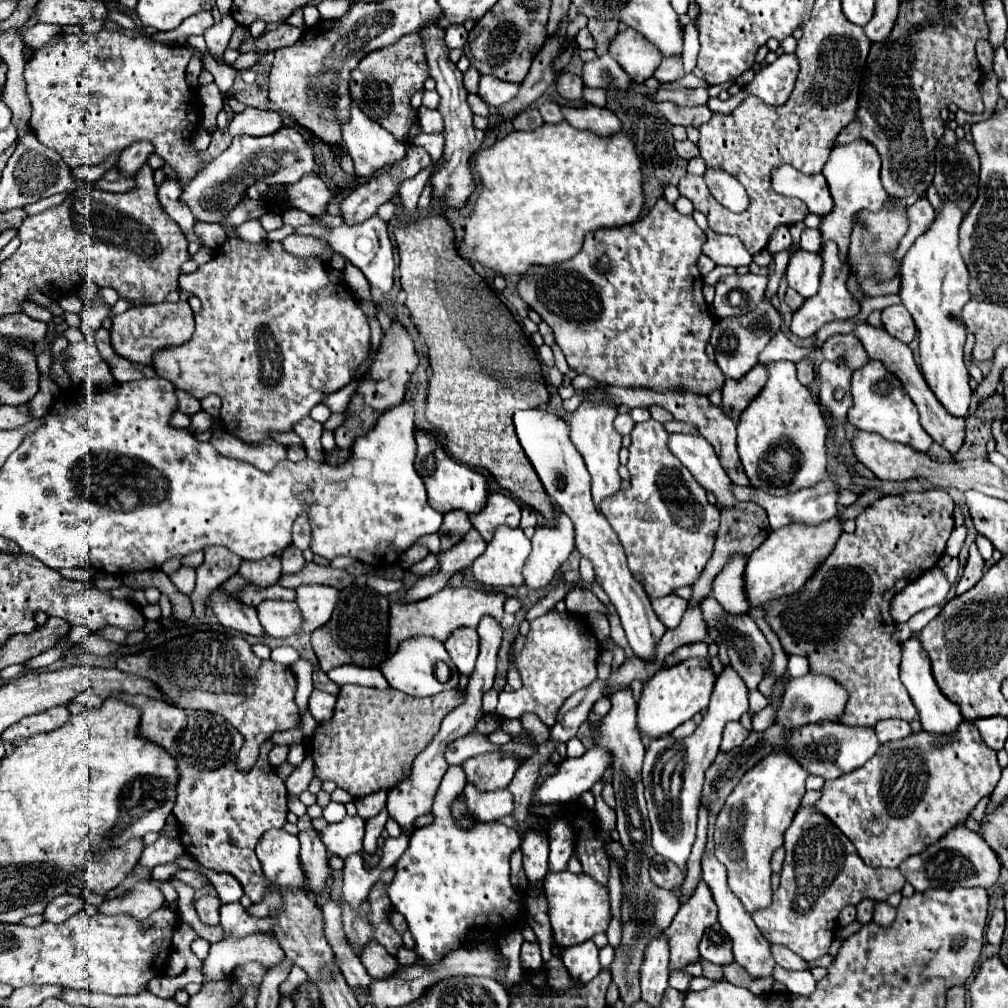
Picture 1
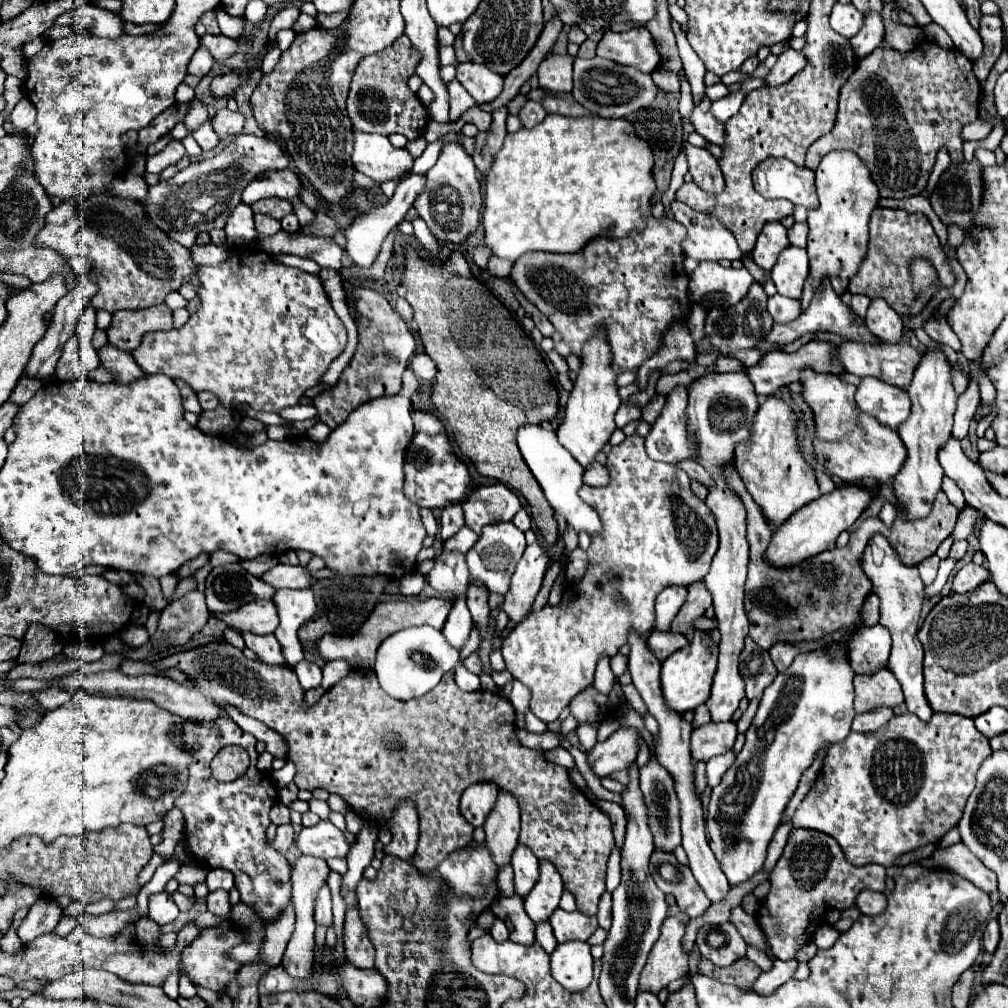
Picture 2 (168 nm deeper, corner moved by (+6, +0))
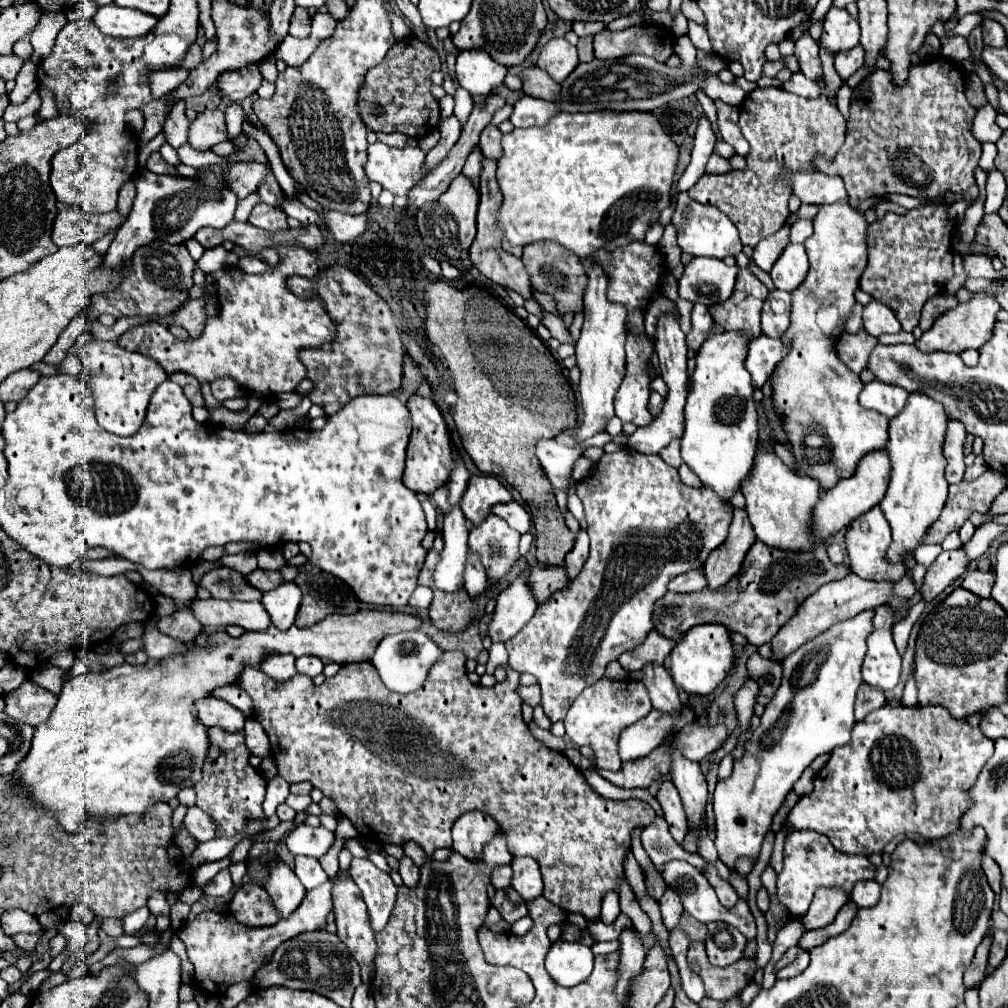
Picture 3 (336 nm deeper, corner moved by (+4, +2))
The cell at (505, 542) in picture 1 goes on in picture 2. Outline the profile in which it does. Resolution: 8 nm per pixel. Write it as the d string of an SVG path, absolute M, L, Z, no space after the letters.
M492 523L492 525L484 527L484 531L478 537L478 541L474 543L474 547L466 553L470 575L484 581L488 591L504 595L508 591L510 577L512 577L516 563L520 561L524 549L526 549L524 533L520 529L516 529L514 523Z

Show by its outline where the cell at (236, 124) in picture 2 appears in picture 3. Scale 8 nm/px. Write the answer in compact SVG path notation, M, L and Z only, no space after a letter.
M214 109L198 113L196 121L190 125L188 143L194 145L194 149L210 149L220 141L228 141L224 111Z

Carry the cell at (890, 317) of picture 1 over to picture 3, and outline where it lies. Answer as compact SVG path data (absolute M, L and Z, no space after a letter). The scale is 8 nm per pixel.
M870 301L864 307L864 329L870 335L878 337L882 333L898 333L900 331L900 323L894 317L892 309L882 305L880 301Z

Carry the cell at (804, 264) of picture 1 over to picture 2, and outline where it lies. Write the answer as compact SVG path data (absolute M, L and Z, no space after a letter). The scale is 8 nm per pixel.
M786 247L780 255L776 265L770 271L772 281L780 295L798 299L802 295L804 279L808 277L808 255L806 249L800 247Z

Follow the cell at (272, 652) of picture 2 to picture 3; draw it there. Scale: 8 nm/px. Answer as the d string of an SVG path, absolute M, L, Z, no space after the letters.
M270 653L262 659L262 667L264 673L268 673L268 677L276 679L276 681L288 681L290 677L296 675L296 667L294 667L294 657L292 655L282 655L282 653Z

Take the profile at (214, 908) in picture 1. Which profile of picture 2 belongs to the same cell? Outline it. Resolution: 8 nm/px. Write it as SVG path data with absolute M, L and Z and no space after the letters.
M188 923L178 933L176 947L170 949L168 953L136 949L136 951L128 951L120 955L110 955L102 963L102 969L112 971L114 975L120 975L120 979L130 981L130 983L162 987L168 975L180 973L180 953L188 943L192 943L198 937L198 933L200 929Z

